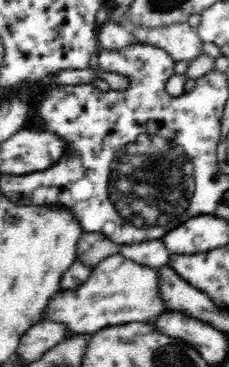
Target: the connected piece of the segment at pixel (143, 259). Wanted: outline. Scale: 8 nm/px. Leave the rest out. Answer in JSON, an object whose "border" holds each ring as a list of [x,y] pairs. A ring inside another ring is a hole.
{"border":[[[150,239],[130,246],[122,245],[119,253],[142,266],[149,266],[152,269],[159,269],[166,265],[170,256],[163,239]]]}

